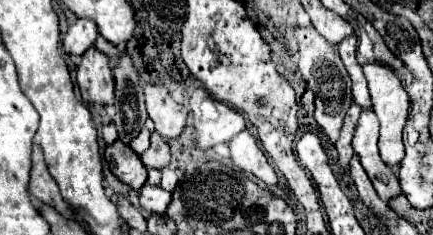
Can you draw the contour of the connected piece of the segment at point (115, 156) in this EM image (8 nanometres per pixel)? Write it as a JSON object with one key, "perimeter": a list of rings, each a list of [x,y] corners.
{"perimeter":[[[121,140],[113,142],[105,148],[105,158],[111,166],[111,172],[131,188],[141,188],[147,180],[147,168],[141,162],[141,158]]]}

